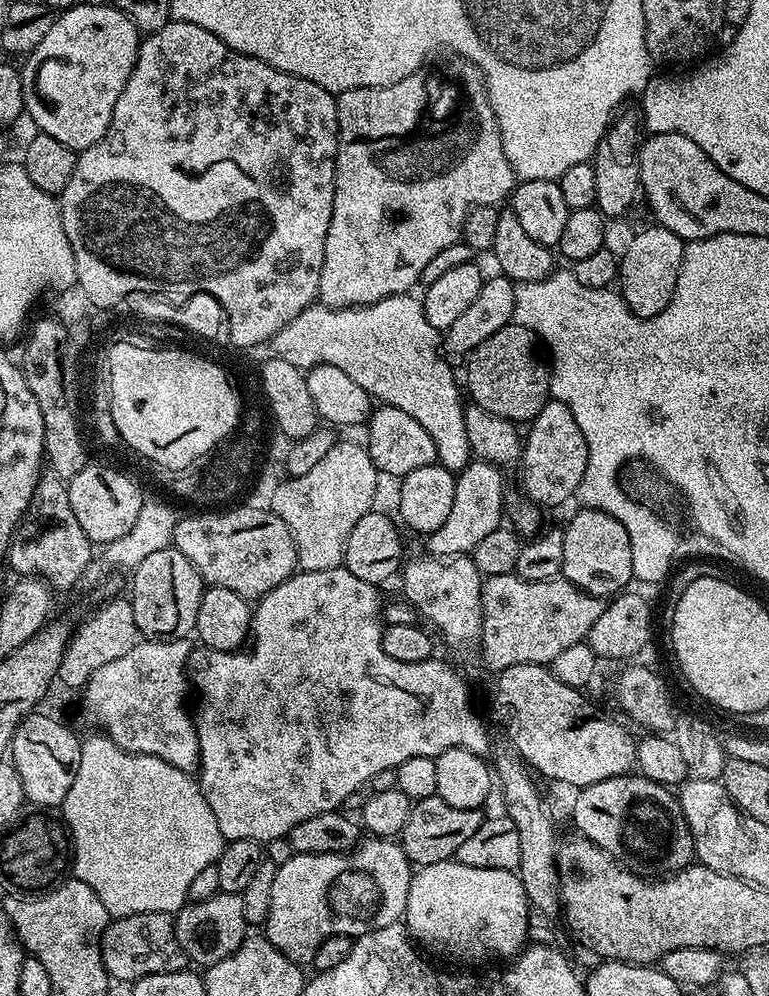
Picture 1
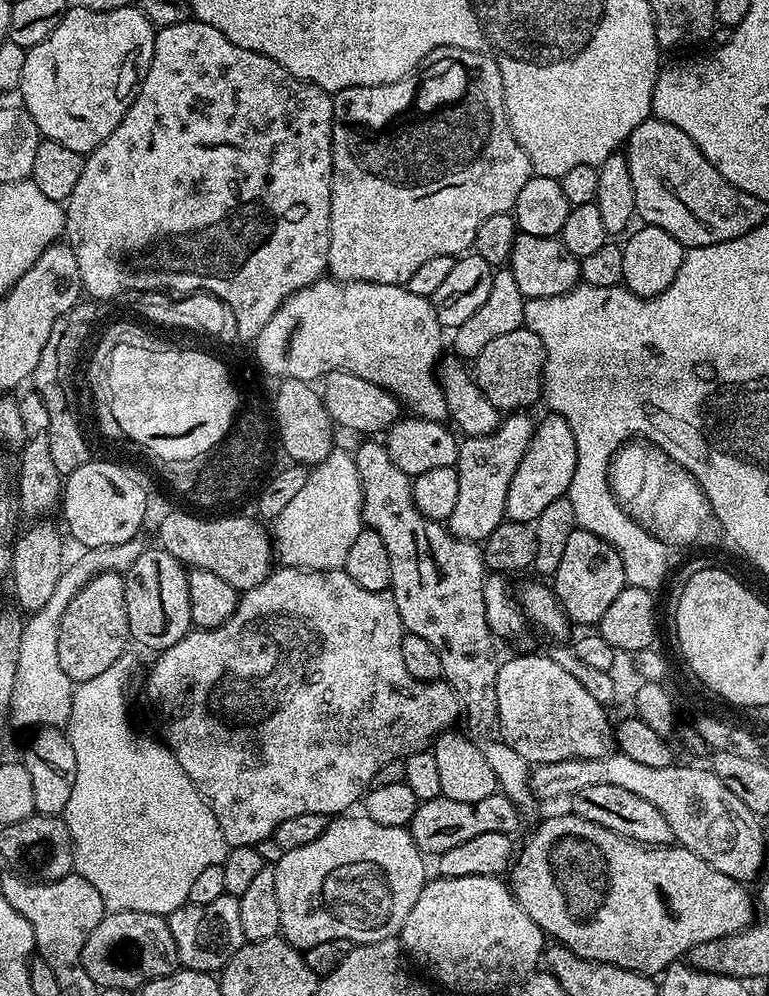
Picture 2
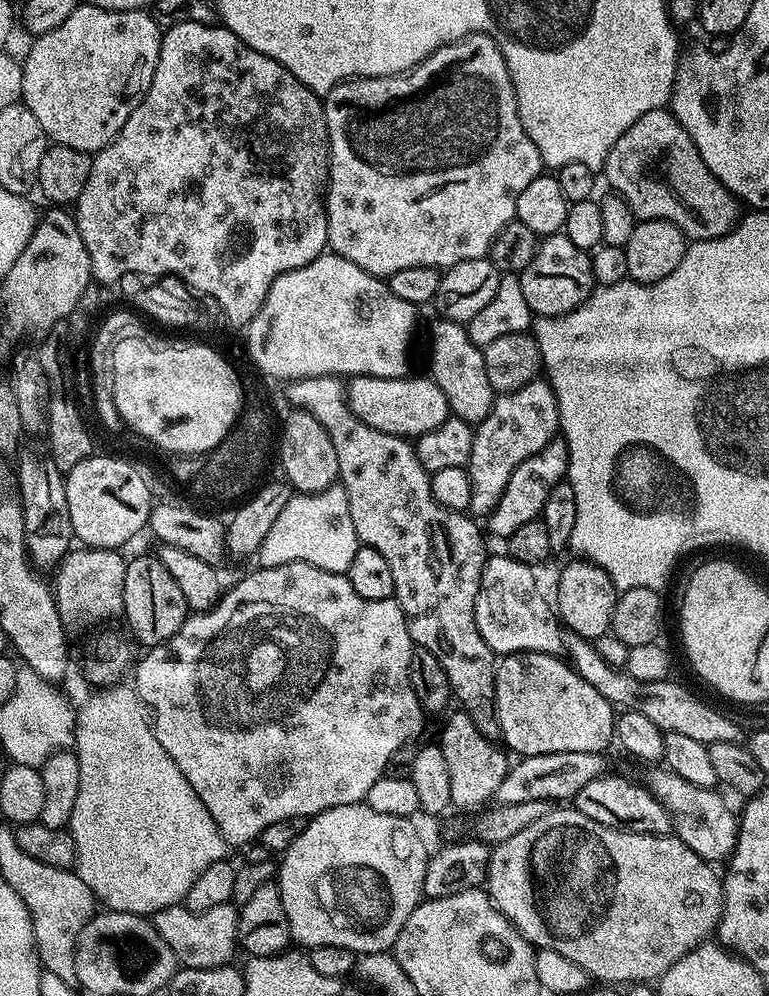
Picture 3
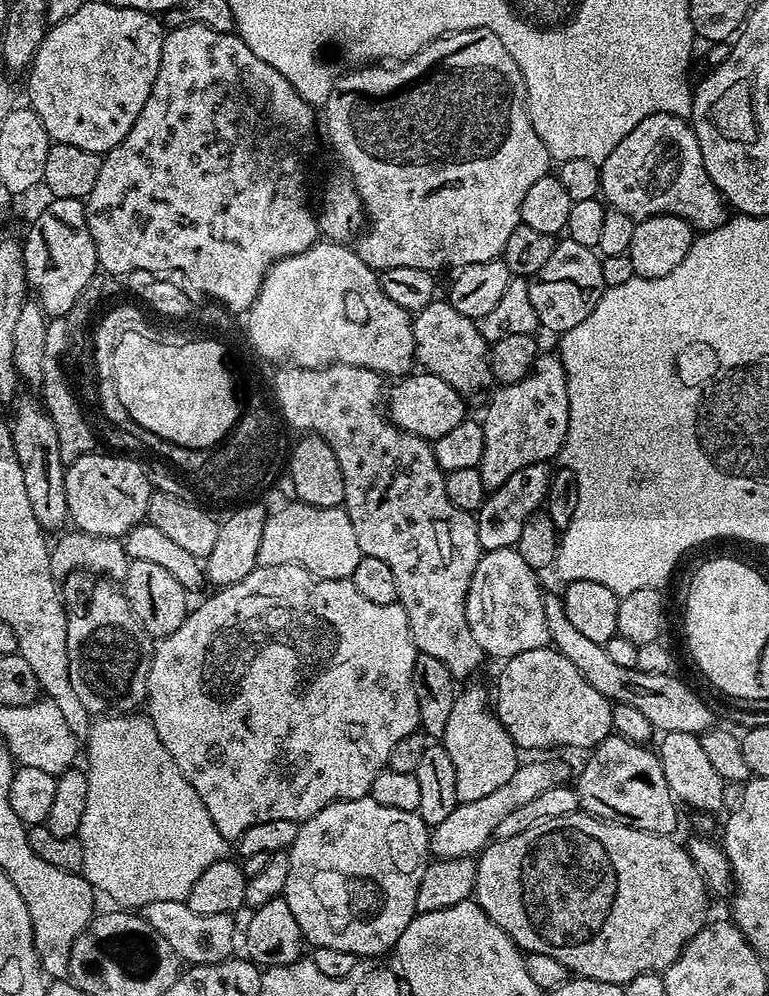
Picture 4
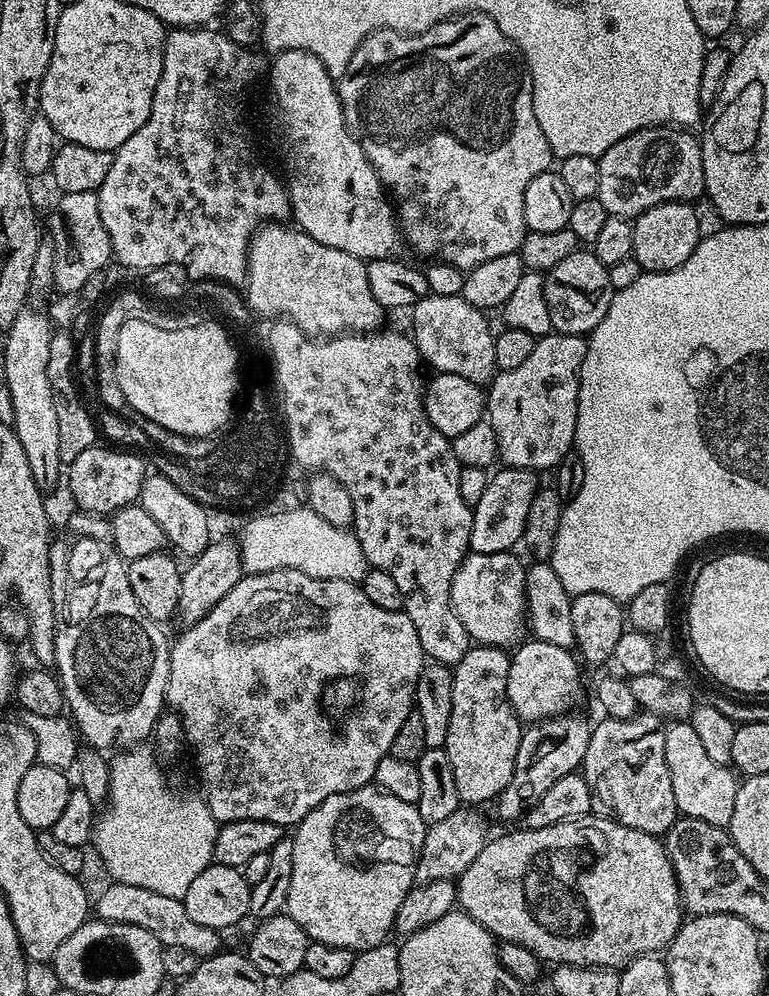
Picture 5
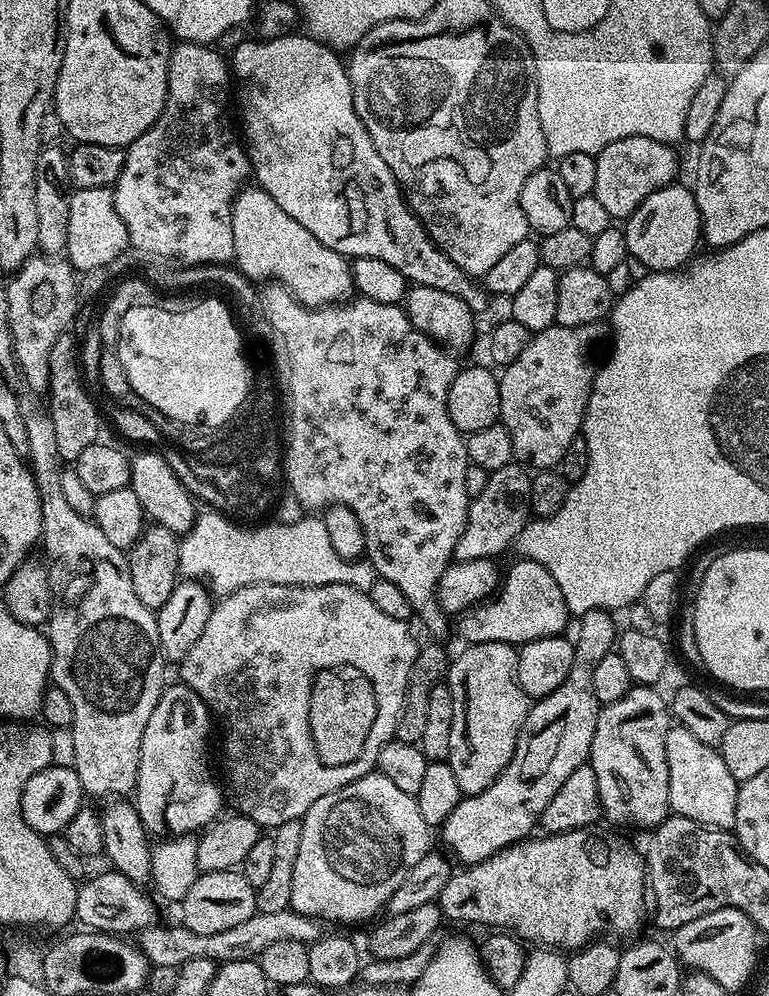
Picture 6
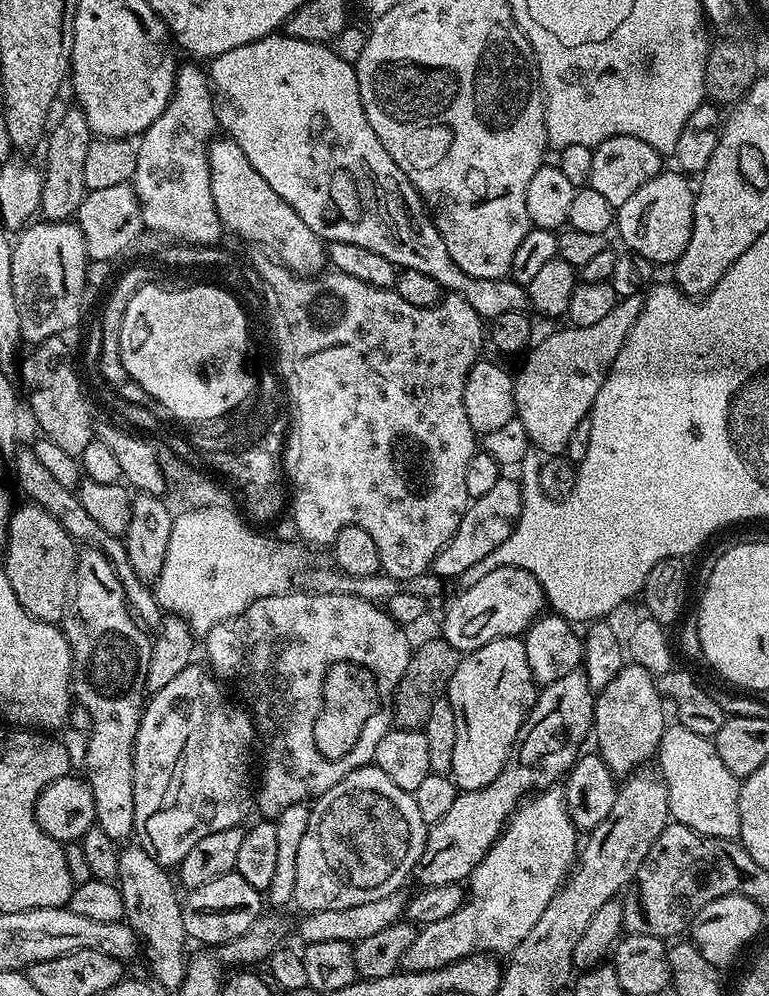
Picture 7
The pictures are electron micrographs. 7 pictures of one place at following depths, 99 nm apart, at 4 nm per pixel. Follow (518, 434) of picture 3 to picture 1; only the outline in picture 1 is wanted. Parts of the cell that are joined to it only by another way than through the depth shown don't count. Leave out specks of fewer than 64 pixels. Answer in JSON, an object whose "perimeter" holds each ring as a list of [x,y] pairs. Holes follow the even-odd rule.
{"perimeter":[[[473,458],[468,461],[468,465],[462,471],[456,473],[456,485],[454,486],[454,503],[450,510],[450,515],[438,530],[427,533],[427,551],[434,556],[467,556],[482,542],[482,538],[487,538],[494,534],[496,528],[501,527],[506,516],[506,499],[504,500],[504,480],[500,477],[501,469],[492,464],[489,460]]]}

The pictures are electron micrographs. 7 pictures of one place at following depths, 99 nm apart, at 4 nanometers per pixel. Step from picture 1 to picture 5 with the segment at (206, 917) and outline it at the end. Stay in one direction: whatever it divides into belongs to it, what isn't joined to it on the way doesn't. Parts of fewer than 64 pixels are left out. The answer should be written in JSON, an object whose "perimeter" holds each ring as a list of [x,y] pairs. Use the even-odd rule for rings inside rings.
{"perimeter":[[[115,882],[109,885],[109,888],[101,890],[97,900],[95,897],[95,919],[142,926],[142,930],[150,930],[150,934],[154,934],[154,938],[158,938],[165,949],[181,948],[182,951],[196,956],[195,958],[207,958],[221,951],[221,933],[215,928],[192,921],[190,914],[186,914],[183,899],[175,900],[166,894],[154,894],[154,890],[142,890],[142,886],[126,886]]]}

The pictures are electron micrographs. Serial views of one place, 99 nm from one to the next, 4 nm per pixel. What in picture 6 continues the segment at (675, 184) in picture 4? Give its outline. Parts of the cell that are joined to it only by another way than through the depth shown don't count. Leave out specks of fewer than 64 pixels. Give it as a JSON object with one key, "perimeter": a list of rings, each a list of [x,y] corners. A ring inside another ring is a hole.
{"perimeter":[[[641,136],[618,138],[618,142],[610,142],[610,146],[603,148],[596,156],[598,171],[592,195],[602,202],[606,214],[610,214],[613,221],[627,221],[637,206],[654,194],[654,190],[662,190],[662,186],[677,179],[680,160],[676,157],[676,151],[673,145]]]}

